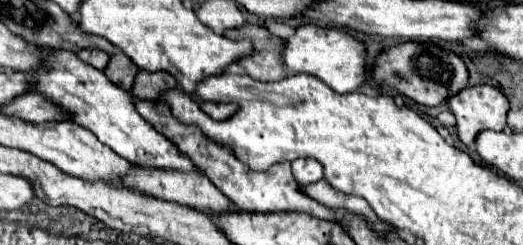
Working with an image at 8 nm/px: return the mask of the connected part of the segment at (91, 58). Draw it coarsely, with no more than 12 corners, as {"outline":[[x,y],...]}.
{"outline":[[82,49],[78,55],[84,63],[104,69],[110,55],[100,49]]}

